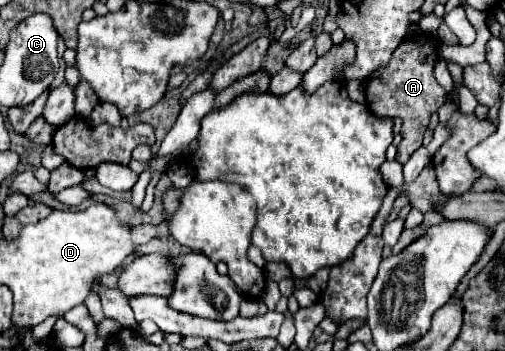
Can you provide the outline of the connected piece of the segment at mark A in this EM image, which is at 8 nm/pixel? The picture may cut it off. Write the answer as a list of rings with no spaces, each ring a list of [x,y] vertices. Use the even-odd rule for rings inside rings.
[[[422,33],[406,37],[398,49],[394,51],[392,59],[386,67],[376,69],[376,73],[370,73],[364,81],[366,91],[366,103],[372,111],[376,111],[380,117],[400,117],[402,119],[402,141],[398,145],[396,161],[406,163],[410,155],[422,147],[424,131],[428,129],[430,115],[438,111],[446,101],[444,87],[438,85],[434,77],[434,63],[438,61],[438,47],[442,41],[436,35]]]

